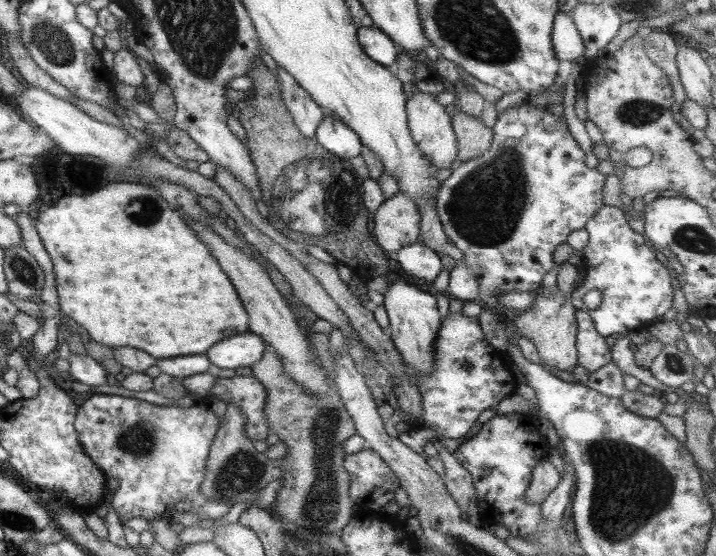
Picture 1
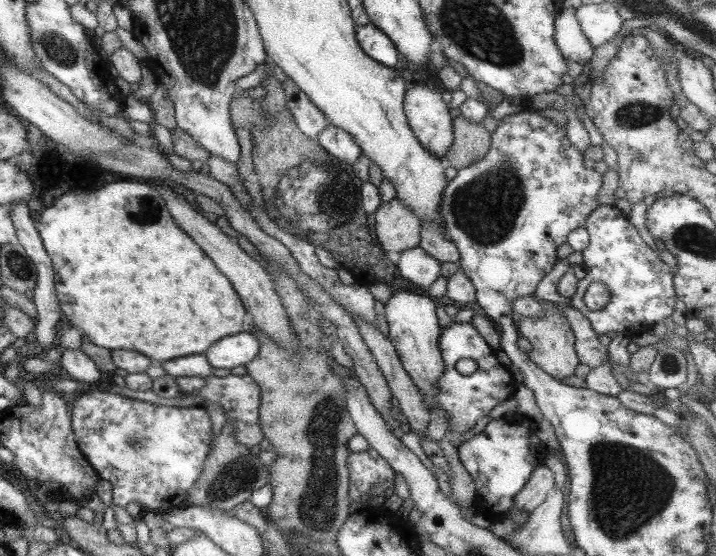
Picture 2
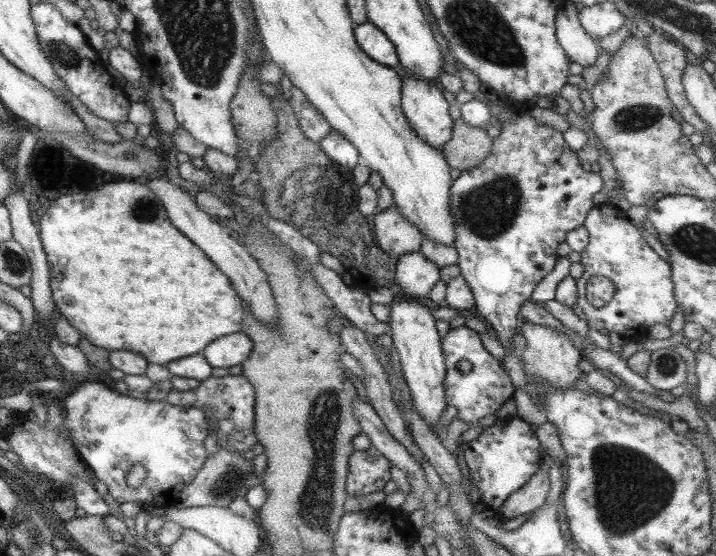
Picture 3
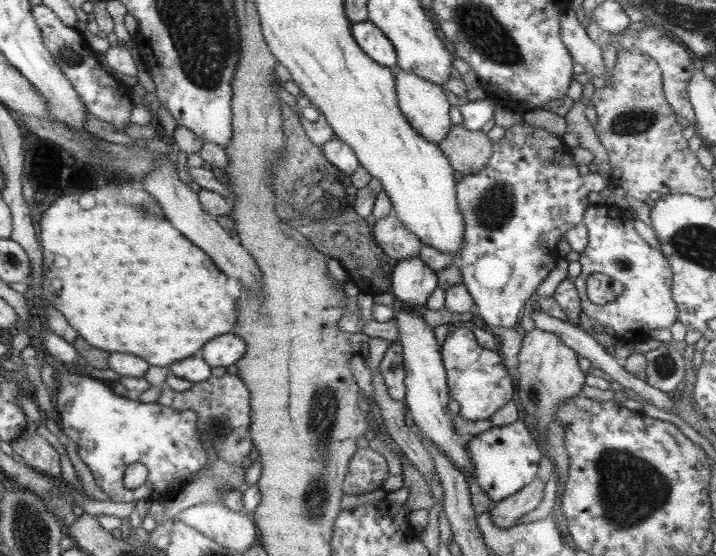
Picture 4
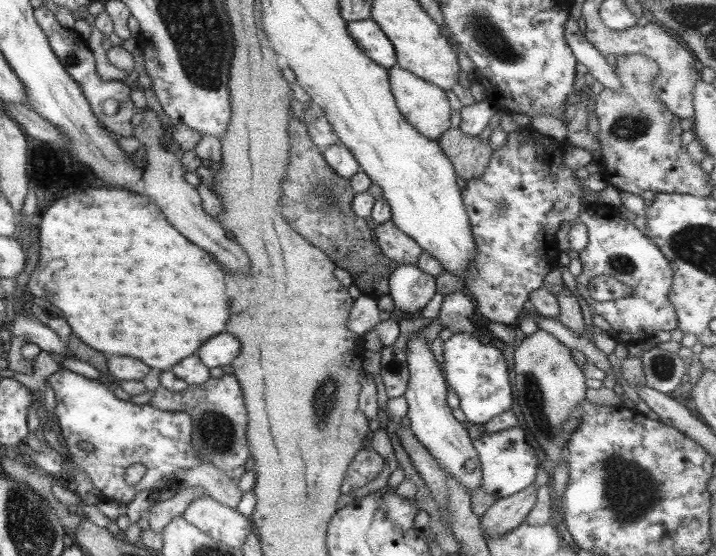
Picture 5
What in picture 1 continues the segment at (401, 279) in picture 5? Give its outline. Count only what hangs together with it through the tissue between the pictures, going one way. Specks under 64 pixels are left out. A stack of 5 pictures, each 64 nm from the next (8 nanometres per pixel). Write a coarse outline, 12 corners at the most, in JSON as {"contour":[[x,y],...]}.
{"contour":[[419,242],[402,246],[396,261],[407,276],[434,282],[439,255]]}

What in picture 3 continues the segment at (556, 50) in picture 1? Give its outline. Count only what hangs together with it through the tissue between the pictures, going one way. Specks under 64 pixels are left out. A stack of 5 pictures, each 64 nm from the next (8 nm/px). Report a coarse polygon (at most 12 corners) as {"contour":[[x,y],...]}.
{"contour":[[567,2],[557,11],[557,42],[570,63],[595,64],[598,42]]}

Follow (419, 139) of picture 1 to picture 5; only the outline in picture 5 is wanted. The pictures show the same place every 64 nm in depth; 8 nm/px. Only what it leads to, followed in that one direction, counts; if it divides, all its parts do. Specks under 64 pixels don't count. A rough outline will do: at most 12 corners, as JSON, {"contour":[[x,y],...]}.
{"contour":[[397,65],[388,83],[398,111],[435,141],[449,128],[443,89]]}

